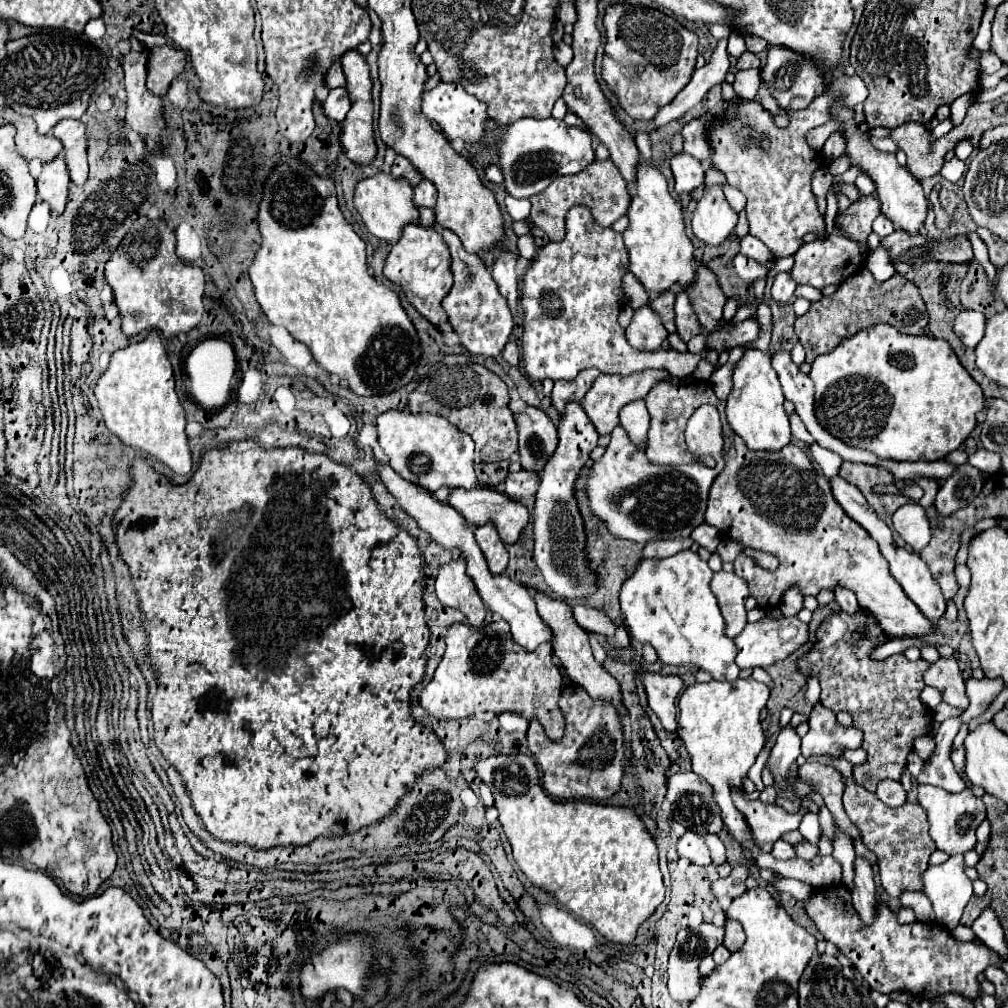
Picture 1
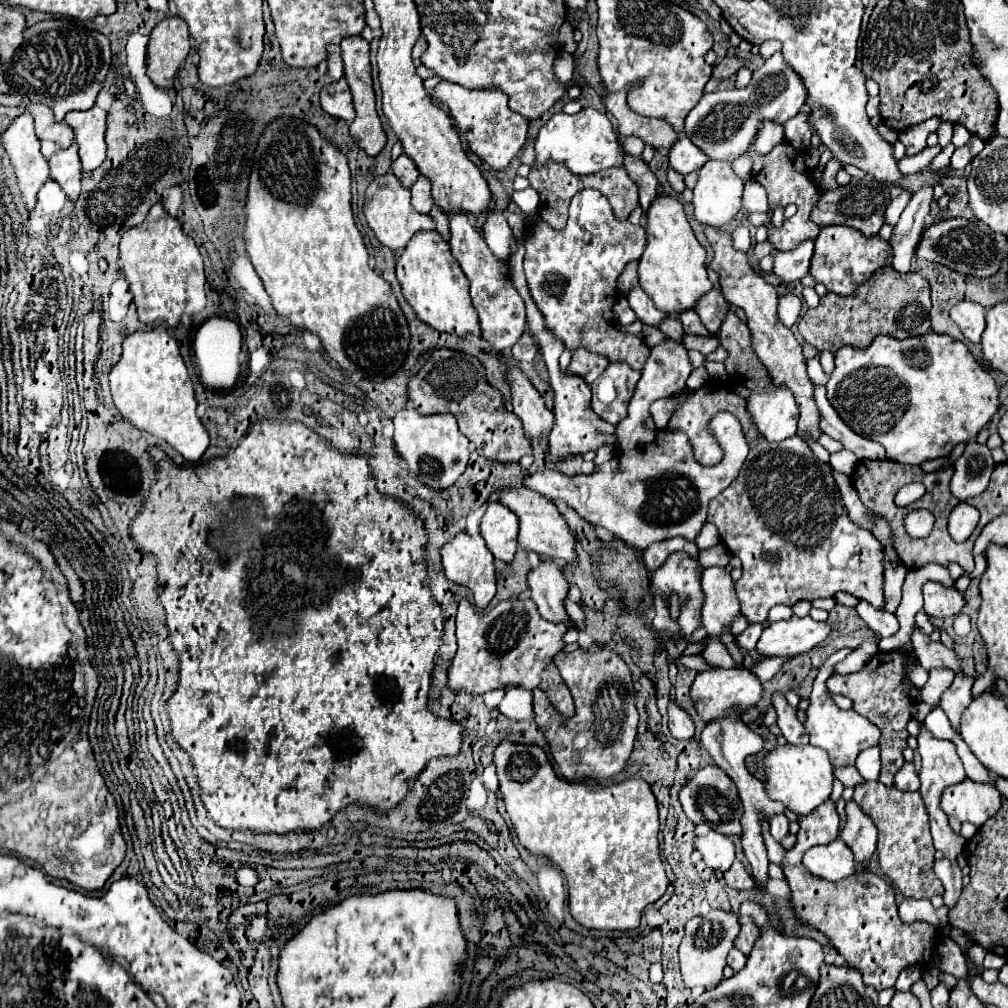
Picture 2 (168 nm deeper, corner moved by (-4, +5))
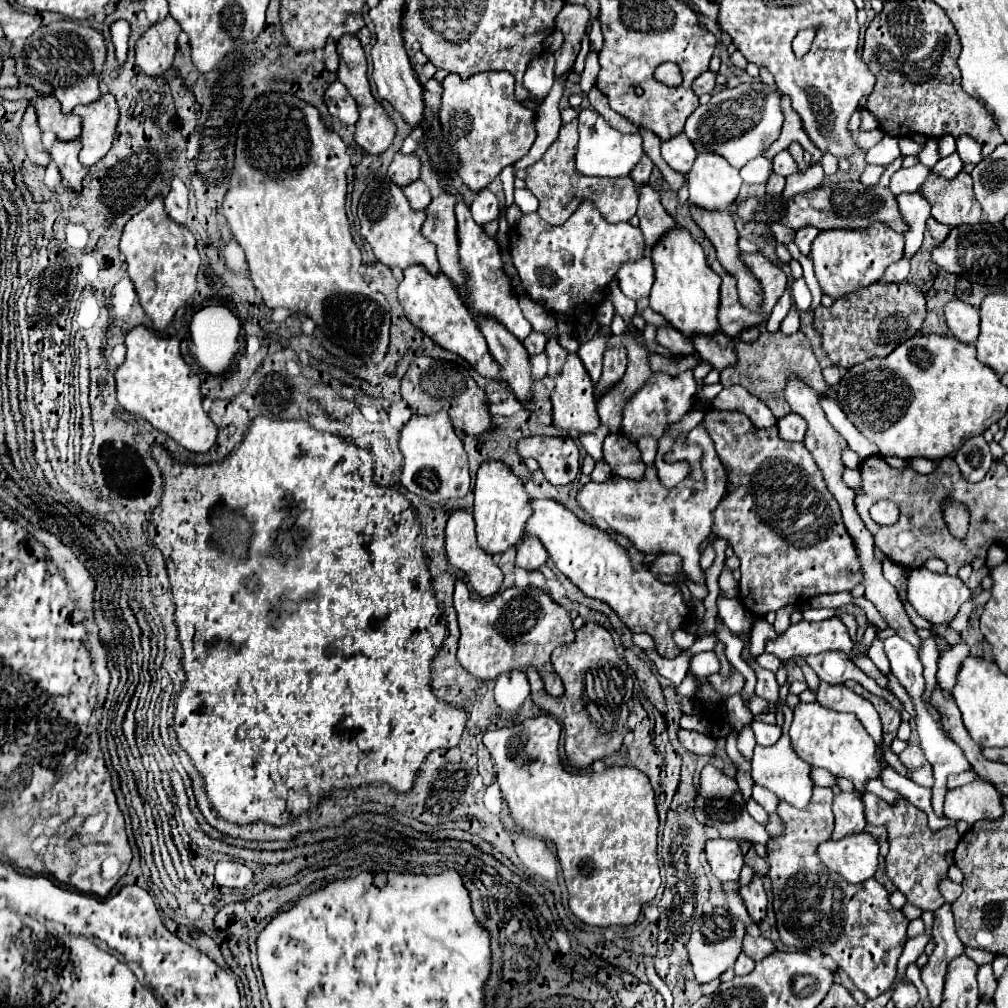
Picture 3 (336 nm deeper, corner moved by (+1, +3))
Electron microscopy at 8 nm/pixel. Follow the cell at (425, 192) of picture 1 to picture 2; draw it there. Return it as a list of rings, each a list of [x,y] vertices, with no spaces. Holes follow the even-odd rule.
[[[419,176],[417,182],[411,186],[413,192],[413,208],[417,212],[427,214],[433,208],[433,198],[431,198],[431,182],[425,176]]]

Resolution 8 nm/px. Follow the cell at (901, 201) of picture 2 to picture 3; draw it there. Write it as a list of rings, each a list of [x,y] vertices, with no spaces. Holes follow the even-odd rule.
[[[916,164],[912,168],[900,168],[890,178],[892,194],[898,196],[902,192],[916,192],[922,186],[922,182],[926,180],[928,172],[930,172],[930,168],[924,164]]]

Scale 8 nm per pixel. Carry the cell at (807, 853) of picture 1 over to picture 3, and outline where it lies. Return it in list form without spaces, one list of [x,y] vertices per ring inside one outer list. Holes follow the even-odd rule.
[[[706,764],[700,772],[700,786],[696,790],[696,798],[694,798],[694,816],[700,824],[708,824],[718,828],[722,838],[730,838],[730,840],[748,840],[752,844],[760,842],[760,844],[768,844],[770,842],[770,834],[766,832],[764,826],[760,826],[758,822],[754,822],[754,818],[748,814],[746,810],[746,802],[738,790],[738,784],[734,778],[728,778],[724,772],[720,772],[716,766]]]

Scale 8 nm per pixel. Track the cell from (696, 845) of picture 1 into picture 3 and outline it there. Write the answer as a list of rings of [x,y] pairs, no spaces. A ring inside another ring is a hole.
[[[708,840],[706,842],[706,860],[712,868],[712,874],[720,880],[720,882],[736,882],[740,868],[744,866],[740,848],[736,840]]]

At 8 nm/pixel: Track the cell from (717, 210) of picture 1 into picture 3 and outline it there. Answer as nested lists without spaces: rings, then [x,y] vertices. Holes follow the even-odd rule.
[[[698,154],[688,172],[688,202],[706,212],[724,212],[736,202],[742,178],[718,154]]]

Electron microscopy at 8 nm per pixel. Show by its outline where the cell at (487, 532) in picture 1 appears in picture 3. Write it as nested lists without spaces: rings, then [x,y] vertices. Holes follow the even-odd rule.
[[[492,460],[482,464],[482,468],[476,474],[476,486],[474,486],[474,522],[476,522],[478,546],[484,552],[494,556],[518,544],[524,524],[532,514],[528,500],[530,496],[524,492],[520,478],[516,478],[502,462]]]

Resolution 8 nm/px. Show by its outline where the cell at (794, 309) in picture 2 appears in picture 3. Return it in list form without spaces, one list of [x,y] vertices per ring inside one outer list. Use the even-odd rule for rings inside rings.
[[[792,306],[790,312],[786,314],[786,318],[782,320],[780,330],[782,330],[784,334],[794,334],[794,332],[798,330],[798,326],[800,326],[800,316],[798,316],[798,310]]]

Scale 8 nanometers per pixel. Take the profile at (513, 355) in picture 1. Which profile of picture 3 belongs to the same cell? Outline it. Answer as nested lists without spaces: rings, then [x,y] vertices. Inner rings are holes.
[[[532,332],[528,338],[522,340],[522,344],[524,344],[524,348],[526,348],[526,352],[528,352],[530,356],[536,356],[536,354],[544,352],[546,336],[544,336],[544,334],[536,334],[536,332]]]

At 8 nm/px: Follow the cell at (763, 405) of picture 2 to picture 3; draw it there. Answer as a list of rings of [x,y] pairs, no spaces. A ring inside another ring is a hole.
[[[788,412],[786,416],[776,420],[778,436],[784,440],[796,440],[800,442],[804,438],[804,420],[796,412]]]

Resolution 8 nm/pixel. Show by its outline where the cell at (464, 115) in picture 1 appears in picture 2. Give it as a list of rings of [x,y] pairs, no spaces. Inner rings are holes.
[[[443,80],[433,88],[433,96],[439,104],[447,104],[449,114],[453,116],[459,132],[467,138],[469,150],[475,152],[483,162],[487,162],[493,170],[503,170],[525,146],[529,120],[525,116],[517,116],[517,112],[509,110],[507,96],[501,88],[481,88],[469,90],[459,84]]]

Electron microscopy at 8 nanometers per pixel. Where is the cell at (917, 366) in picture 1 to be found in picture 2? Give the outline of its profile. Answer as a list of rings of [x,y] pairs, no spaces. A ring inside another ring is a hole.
[[[935,332],[905,340],[877,336],[867,350],[841,348],[827,382],[827,398],[853,432],[879,442],[887,456],[899,464],[921,464],[947,456],[957,444],[973,440],[1001,406],[999,388],[991,372],[983,368],[963,342]]]

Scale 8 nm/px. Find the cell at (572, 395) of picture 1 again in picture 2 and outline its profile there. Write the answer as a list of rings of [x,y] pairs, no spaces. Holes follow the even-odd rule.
[[[581,348],[581,352],[575,352],[569,364],[569,372],[571,374],[579,374],[587,384],[593,384],[603,370],[607,368],[607,360],[605,356],[593,356],[593,352],[585,352],[585,348]]]

